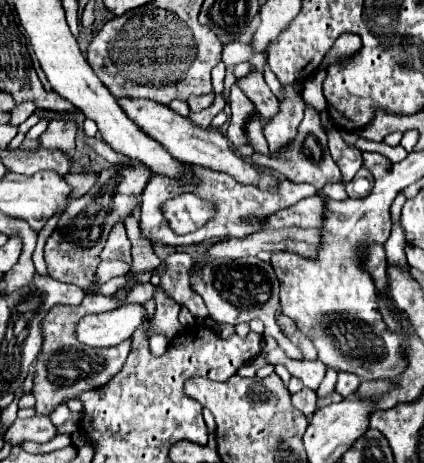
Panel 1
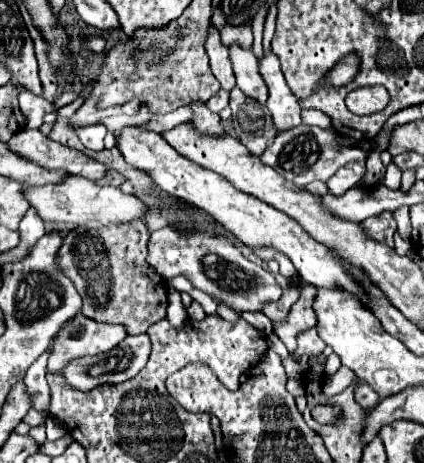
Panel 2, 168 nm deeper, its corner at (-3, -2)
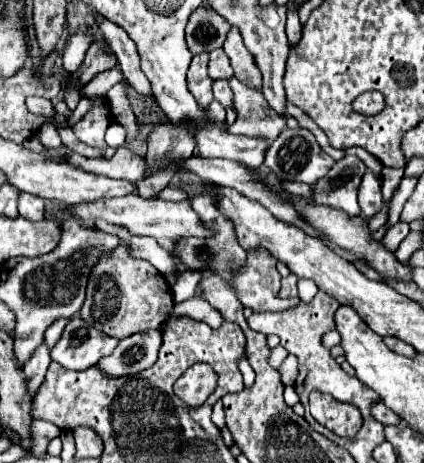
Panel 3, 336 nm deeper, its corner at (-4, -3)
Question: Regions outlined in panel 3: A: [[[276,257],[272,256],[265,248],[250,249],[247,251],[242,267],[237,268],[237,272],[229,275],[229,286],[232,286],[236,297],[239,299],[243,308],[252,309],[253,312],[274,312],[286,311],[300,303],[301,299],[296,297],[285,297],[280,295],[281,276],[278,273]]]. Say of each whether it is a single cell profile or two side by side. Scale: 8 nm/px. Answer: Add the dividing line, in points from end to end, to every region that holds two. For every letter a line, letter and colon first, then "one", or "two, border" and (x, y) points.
A: one

